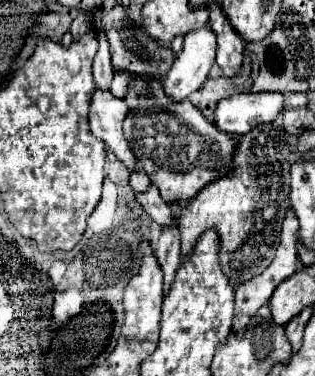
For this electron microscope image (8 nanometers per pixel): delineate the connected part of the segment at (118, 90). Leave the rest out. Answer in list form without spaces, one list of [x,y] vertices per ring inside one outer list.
[[[114,71],[111,92],[117,98],[123,98],[129,89],[129,77],[125,71]]]

